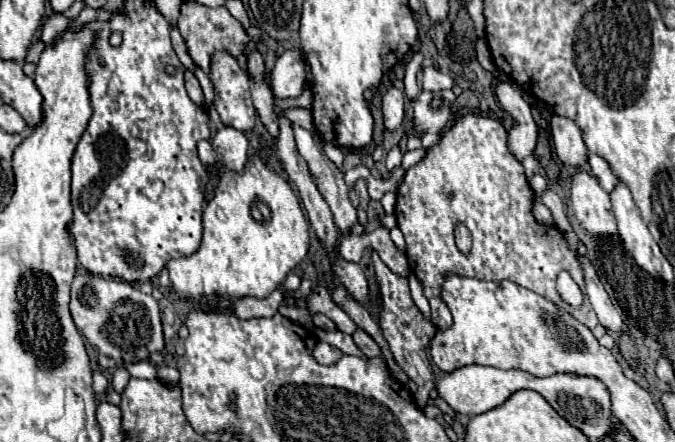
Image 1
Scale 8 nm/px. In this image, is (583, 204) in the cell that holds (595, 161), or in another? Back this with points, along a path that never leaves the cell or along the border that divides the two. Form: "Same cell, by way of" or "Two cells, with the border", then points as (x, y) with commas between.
Two cells, with the border (589, 172), (590, 174), (592, 174), (592, 176), (594, 176), (594, 178), (596, 178), (597, 183), (600, 184), (600, 186), (610, 195)

